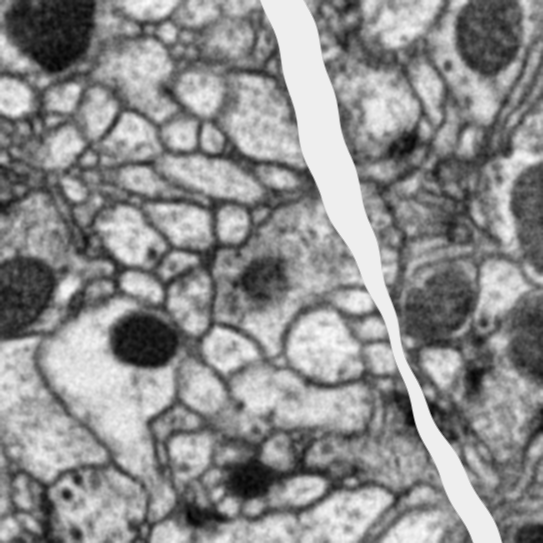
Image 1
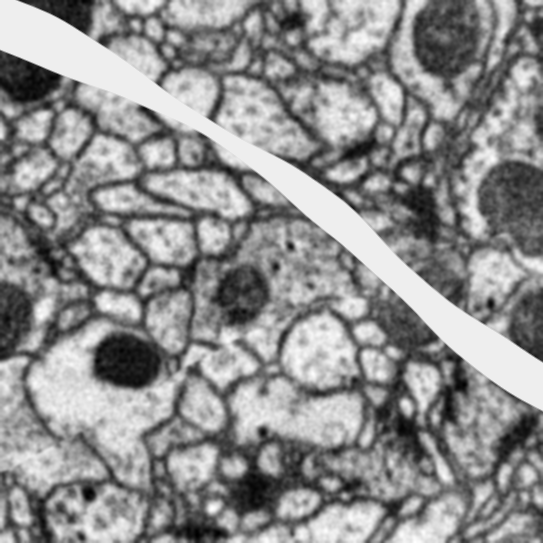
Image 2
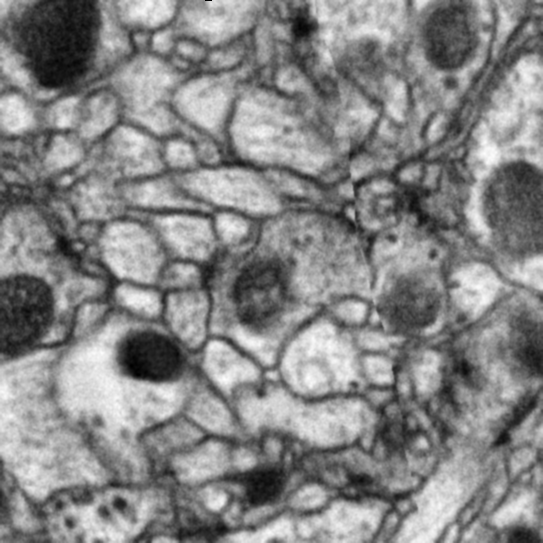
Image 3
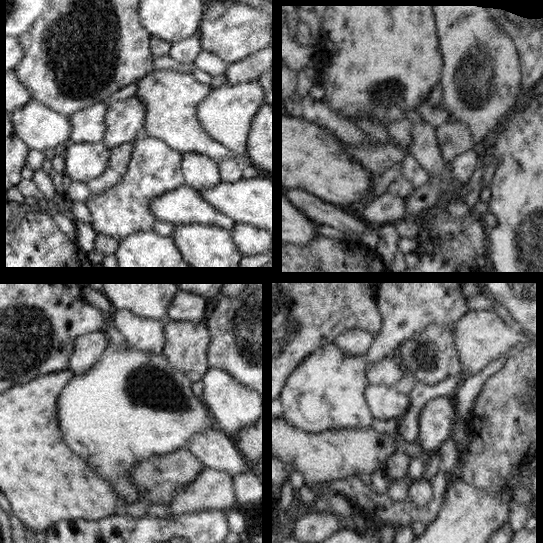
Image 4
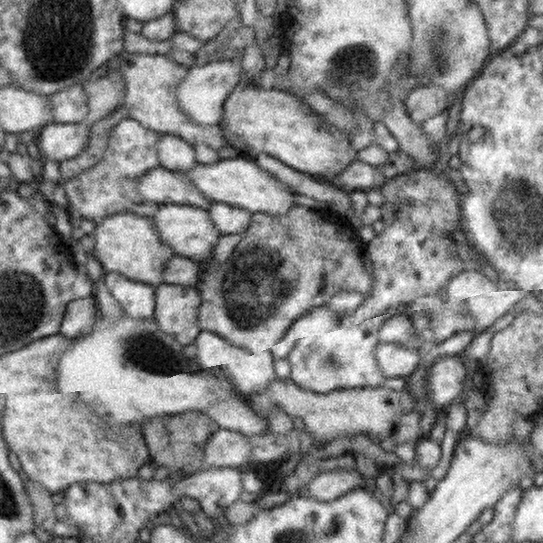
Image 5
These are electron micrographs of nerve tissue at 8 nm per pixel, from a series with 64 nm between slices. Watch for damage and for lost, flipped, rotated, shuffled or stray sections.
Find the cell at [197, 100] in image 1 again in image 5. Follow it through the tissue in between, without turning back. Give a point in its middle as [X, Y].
[201, 94]

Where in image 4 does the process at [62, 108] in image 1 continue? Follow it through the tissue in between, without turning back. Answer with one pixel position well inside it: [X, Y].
[89, 126]

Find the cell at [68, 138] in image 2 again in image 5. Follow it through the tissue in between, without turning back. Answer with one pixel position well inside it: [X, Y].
[105, 92]

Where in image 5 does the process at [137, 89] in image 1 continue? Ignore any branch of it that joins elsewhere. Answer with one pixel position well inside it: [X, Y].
[151, 81]

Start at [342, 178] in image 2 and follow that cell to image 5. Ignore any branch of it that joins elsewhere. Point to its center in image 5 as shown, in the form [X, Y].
[359, 176]

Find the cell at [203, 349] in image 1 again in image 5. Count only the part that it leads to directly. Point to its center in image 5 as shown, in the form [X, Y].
[252, 365]

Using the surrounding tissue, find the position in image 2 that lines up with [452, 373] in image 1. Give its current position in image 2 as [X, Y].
[428, 388]

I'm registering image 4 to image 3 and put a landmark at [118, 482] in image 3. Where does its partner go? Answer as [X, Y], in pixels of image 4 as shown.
[114, 511]

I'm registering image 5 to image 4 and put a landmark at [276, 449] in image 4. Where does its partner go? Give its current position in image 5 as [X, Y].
[284, 410]

